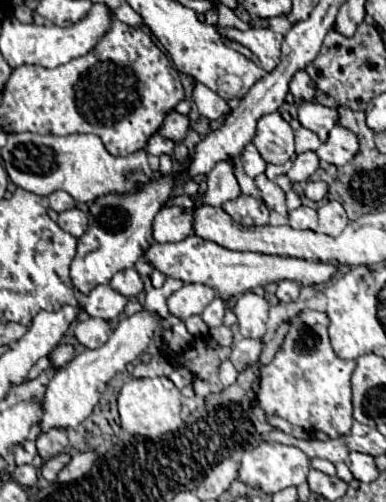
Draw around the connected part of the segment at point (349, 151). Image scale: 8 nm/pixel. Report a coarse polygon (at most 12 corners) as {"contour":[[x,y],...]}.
{"contour":[[343,126],[331,128],[315,154],[345,166],[359,150],[357,136]]}

